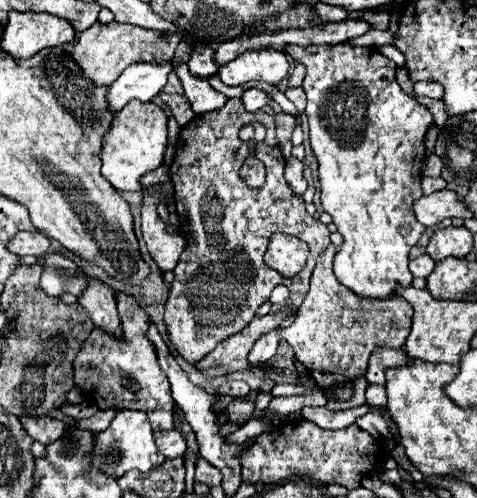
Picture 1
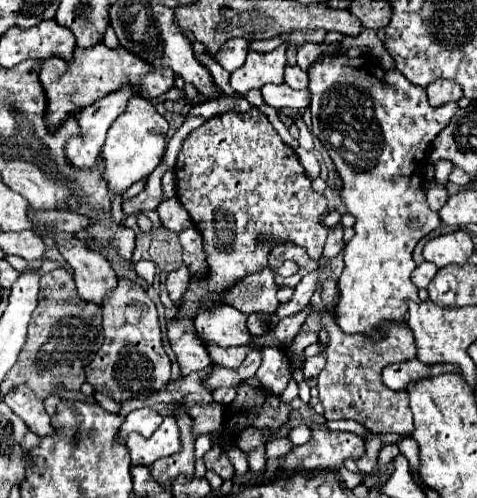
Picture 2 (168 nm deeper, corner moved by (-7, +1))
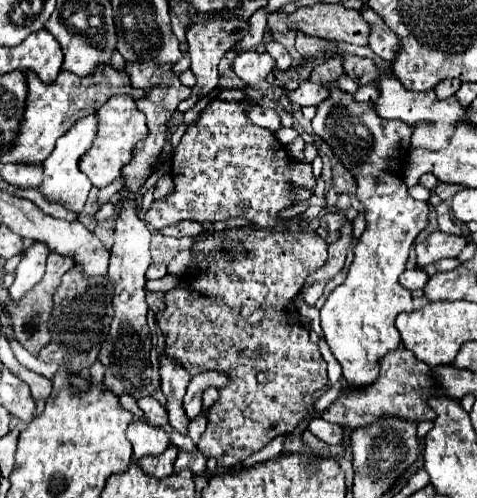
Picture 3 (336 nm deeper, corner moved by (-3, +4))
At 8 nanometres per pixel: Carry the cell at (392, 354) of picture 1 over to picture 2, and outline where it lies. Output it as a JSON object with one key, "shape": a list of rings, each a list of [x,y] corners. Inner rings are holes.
{"shape":[[[413,358],[411,362],[397,362],[395,366],[387,366],[387,370],[383,370],[381,378],[383,378],[383,384],[387,384],[391,390],[403,390],[413,380],[437,376],[437,374],[445,374],[445,372],[461,372],[461,370],[451,364],[427,366],[427,364],[421,364],[417,358]]]}

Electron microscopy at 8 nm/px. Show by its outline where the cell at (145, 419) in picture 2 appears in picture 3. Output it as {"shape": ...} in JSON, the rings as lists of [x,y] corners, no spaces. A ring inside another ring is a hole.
{"shape":[[[143,397],[137,403],[143,409],[149,425],[159,427],[159,425],[165,425],[167,423],[167,411],[165,411],[165,407],[155,397]]]}

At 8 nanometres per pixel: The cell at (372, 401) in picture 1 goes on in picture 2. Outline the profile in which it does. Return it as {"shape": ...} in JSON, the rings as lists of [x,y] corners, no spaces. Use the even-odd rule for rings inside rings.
{"shape":[[[403,436],[403,440],[399,440],[397,446],[407,456],[411,470],[417,470],[417,466],[419,466],[419,448],[417,448],[417,442],[411,436]]]}

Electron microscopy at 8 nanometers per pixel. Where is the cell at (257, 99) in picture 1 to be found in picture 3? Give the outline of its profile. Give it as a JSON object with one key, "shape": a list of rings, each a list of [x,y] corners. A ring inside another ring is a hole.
{"shape":[[[305,81],[295,91],[287,91],[287,95],[289,95],[289,101],[299,103],[301,107],[305,107],[305,105],[317,107],[319,103],[323,103],[323,99],[327,99],[329,91],[323,85],[315,85],[311,81]]]}

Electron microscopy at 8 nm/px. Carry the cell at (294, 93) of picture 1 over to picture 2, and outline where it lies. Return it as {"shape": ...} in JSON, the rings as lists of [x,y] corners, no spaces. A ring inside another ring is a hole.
{"shape":[[[287,66],[287,70],[285,70],[285,84],[289,84],[295,90],[307,88],[307,84],[309,84],[307,72],[303,72],[299,66]]]}

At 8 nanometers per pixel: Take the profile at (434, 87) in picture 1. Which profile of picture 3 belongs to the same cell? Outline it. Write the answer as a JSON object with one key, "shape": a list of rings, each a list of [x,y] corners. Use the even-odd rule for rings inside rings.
{"shape":[[[445,79],[435,87],[435,93],[437,93],[439,99],[447,99],[447,97],[455,95],[459,91],[459,87],[461,87],[459,79]]]}

